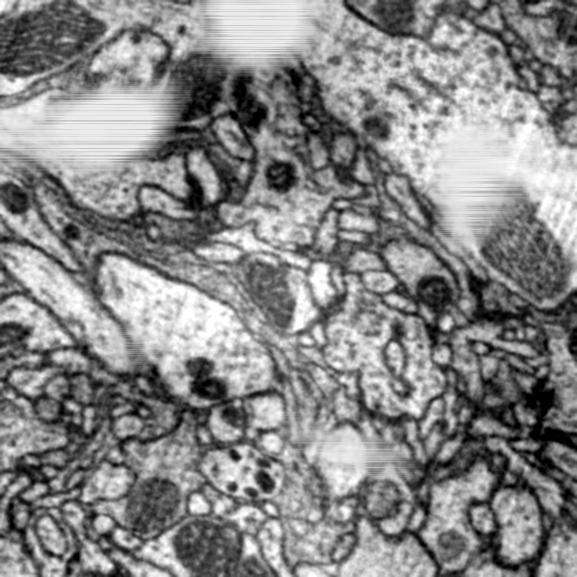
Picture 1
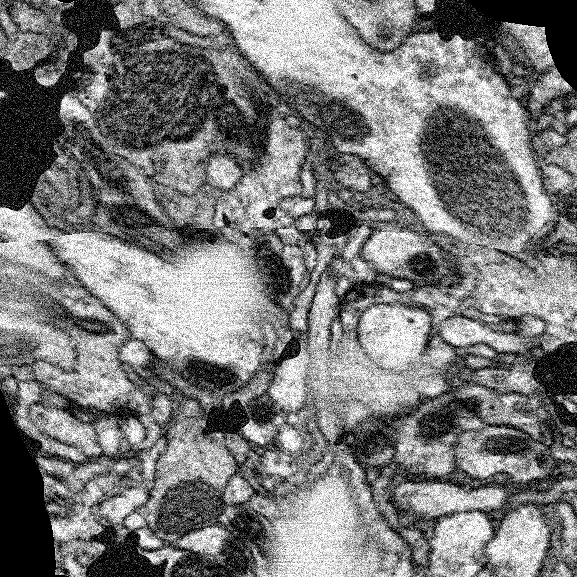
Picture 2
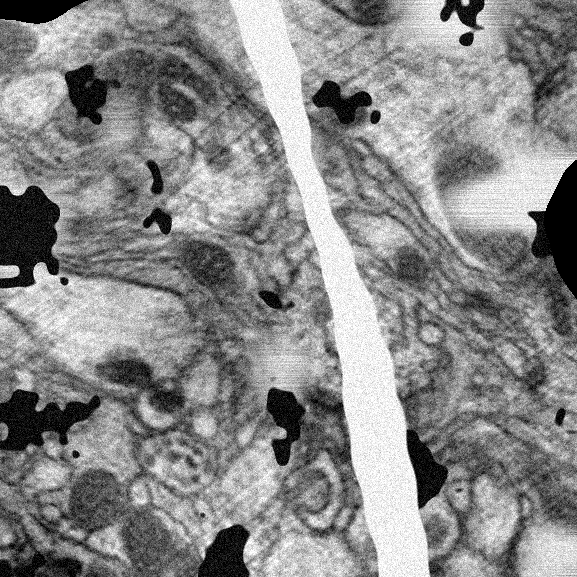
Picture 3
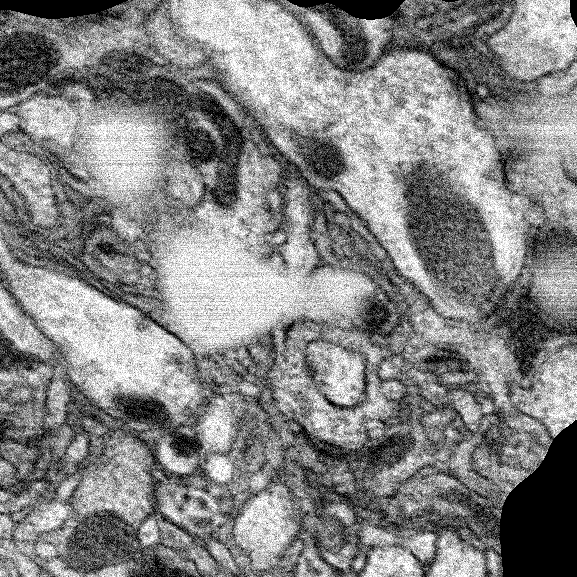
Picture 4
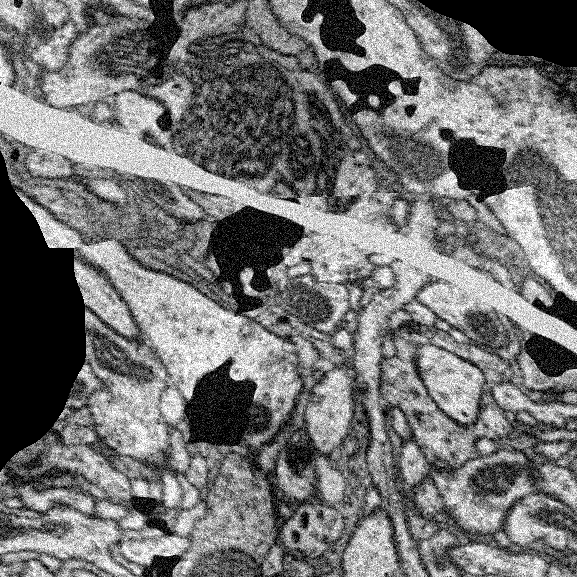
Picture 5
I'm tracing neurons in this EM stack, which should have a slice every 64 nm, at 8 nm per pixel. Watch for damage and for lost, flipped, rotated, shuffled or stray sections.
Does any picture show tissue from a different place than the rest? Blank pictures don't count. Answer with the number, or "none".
none

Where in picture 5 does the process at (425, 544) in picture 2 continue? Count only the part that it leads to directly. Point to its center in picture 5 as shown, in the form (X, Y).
(442, 572)

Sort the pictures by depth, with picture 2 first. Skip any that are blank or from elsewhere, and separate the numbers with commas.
2, 5, 4, 3, 1

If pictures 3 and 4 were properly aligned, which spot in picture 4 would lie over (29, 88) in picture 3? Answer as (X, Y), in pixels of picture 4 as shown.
(55, 101)

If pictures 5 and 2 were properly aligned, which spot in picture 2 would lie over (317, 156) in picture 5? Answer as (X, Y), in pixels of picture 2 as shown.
(247, 117)

